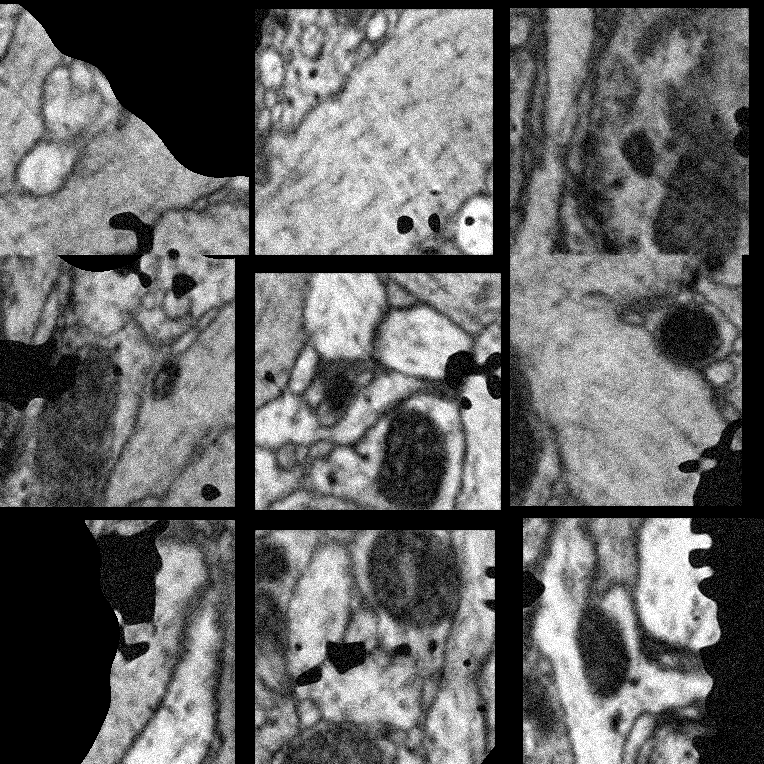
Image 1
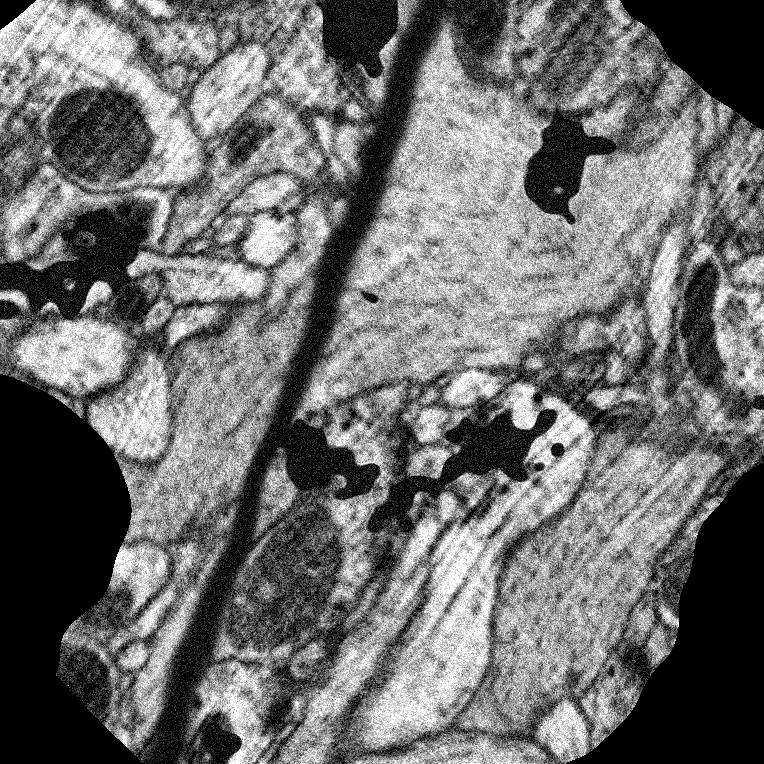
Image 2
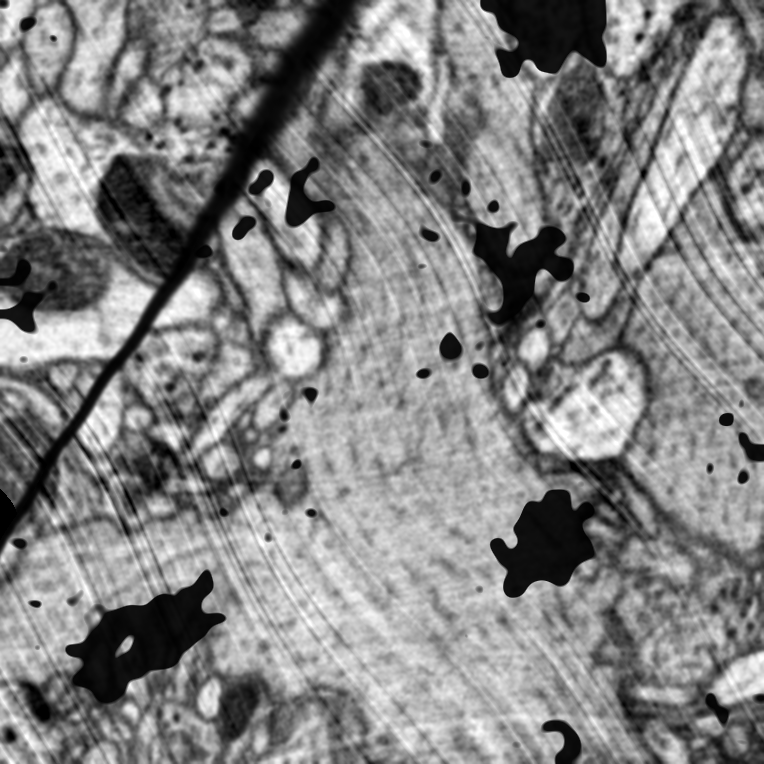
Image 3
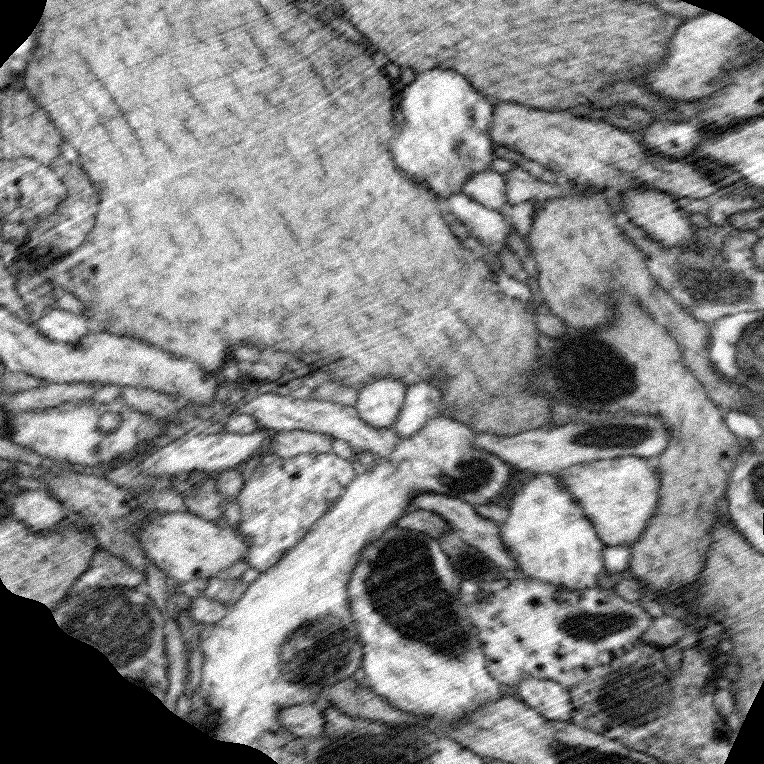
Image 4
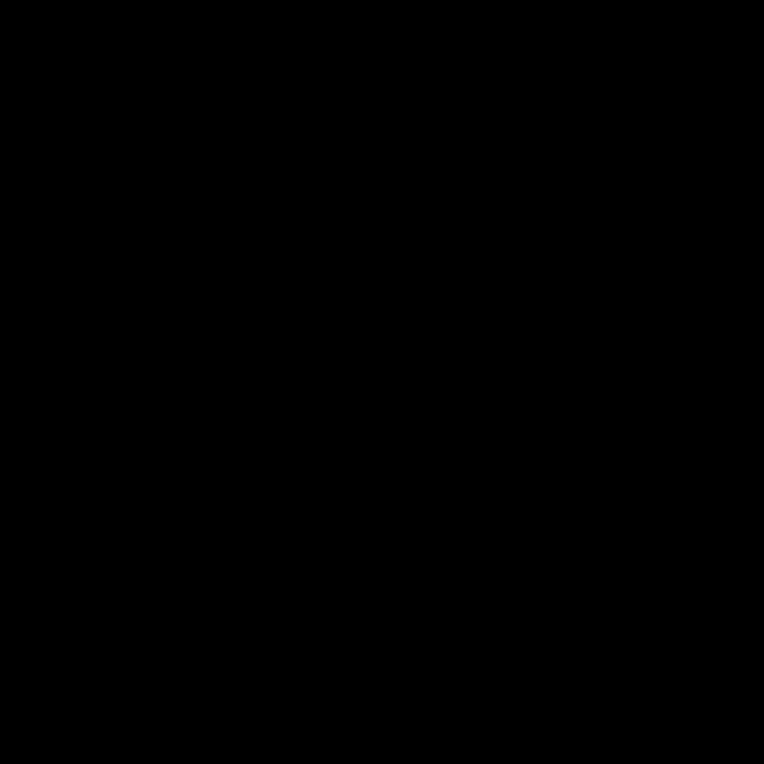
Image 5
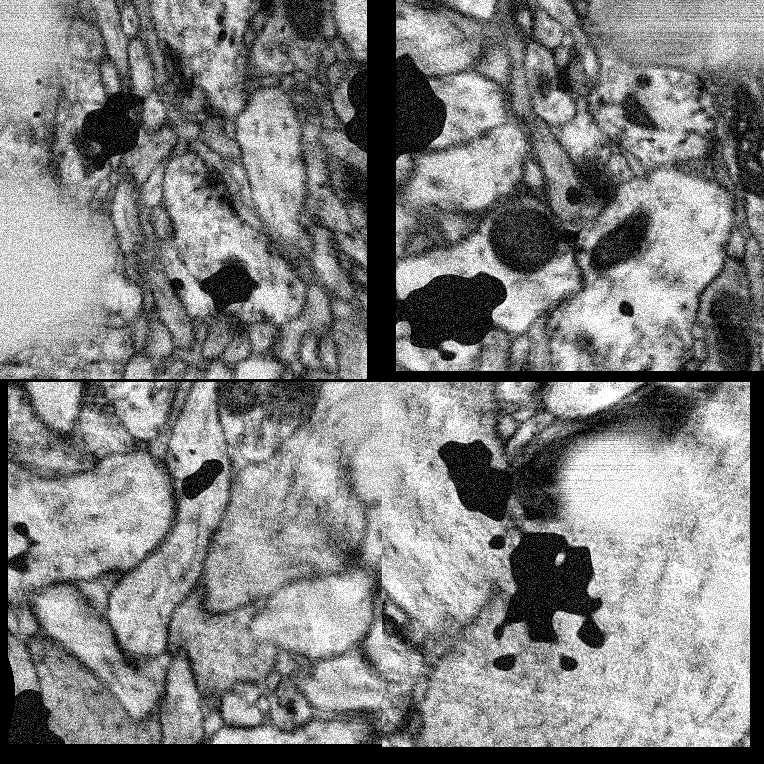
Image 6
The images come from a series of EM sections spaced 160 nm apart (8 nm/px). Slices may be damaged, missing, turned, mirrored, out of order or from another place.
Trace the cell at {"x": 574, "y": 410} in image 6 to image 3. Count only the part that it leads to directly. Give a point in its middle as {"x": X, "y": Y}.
{"x": 584, "y": 413}

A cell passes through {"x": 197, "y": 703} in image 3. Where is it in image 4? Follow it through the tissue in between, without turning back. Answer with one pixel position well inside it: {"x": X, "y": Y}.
{"x": 58, "y": 326}

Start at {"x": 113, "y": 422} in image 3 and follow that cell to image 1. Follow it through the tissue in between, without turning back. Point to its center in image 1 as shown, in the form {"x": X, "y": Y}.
{"x": 318, "y": 614}

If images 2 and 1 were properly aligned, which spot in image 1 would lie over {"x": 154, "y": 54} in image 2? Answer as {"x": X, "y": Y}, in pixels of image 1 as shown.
{"x": 380, "y": 681}

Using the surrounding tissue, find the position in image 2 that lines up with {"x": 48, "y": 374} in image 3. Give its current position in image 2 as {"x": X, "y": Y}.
{"x": 173, "y": 51}

